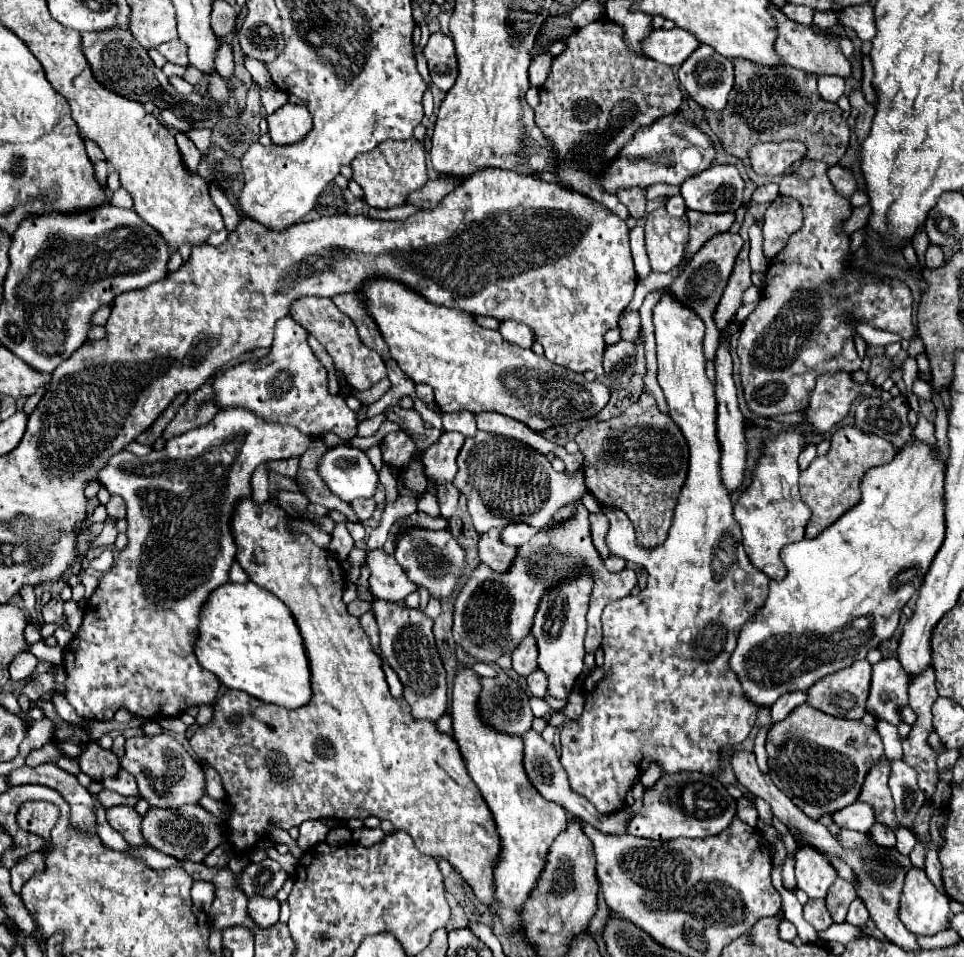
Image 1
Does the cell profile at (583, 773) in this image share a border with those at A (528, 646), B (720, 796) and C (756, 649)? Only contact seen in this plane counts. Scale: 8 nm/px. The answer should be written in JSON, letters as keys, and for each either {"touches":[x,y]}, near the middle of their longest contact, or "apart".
{"A":"apart","B":{"touches":[688,770]},"C":{"touches":[736,646]}}

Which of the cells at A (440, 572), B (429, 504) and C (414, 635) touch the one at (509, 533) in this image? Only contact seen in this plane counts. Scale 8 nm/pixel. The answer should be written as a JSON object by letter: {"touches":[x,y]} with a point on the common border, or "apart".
{"A":"apart","B":"apart","C":"apart"}

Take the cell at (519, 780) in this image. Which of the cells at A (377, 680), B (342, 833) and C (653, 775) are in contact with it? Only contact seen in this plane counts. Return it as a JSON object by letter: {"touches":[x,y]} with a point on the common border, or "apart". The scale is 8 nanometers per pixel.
{"A":{"touches":[490,813]},"B":"apart","C":"apart"}

